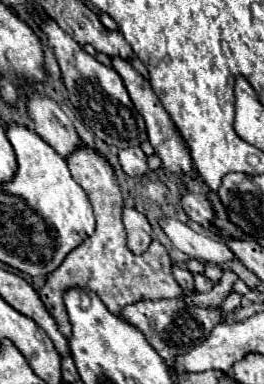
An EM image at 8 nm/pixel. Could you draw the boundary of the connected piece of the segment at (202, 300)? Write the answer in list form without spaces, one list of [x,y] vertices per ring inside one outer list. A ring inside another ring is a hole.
[[[227,269],[223,273],[221,281],[217,285],[213,285],[213,289],[209,293],[197,293],[193,297],[185,297],[185,301],[187,303],[195,303],[199,307],[219,307],[229,297],[229,293],[233,291],[233,285],[235,285],[237,279],[239,277],[231,269]]]

